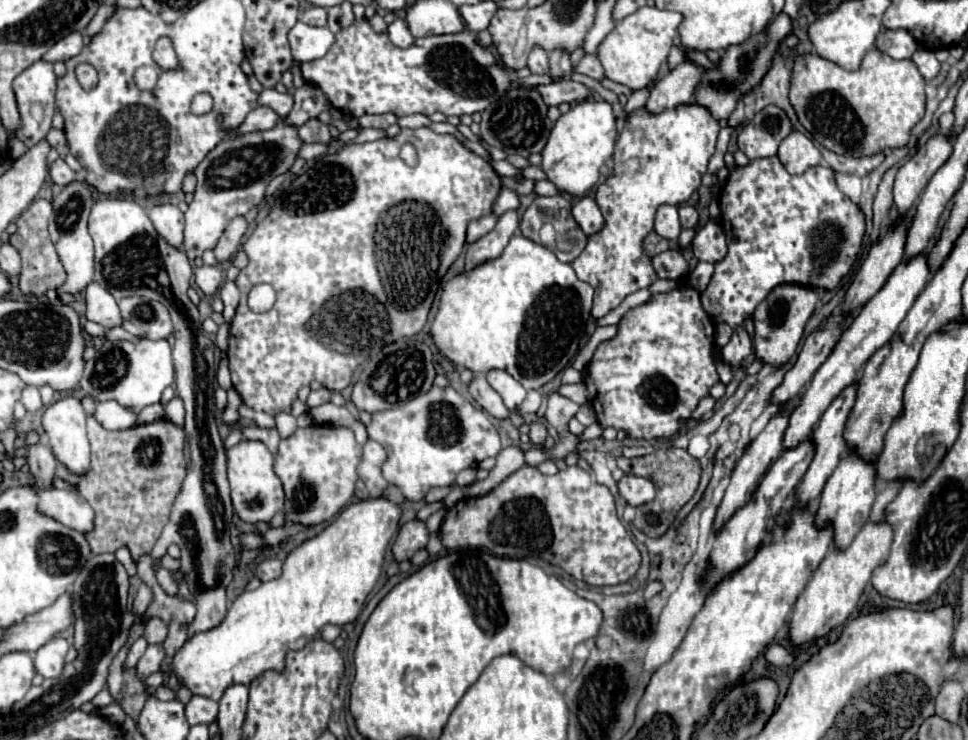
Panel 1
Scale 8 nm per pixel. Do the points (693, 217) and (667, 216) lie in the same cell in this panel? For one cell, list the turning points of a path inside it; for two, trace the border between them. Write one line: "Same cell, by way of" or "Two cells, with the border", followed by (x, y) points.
Two cells, with the border (679, 206), (678, 213), (680, 216), (680, 223), (682, 229)

